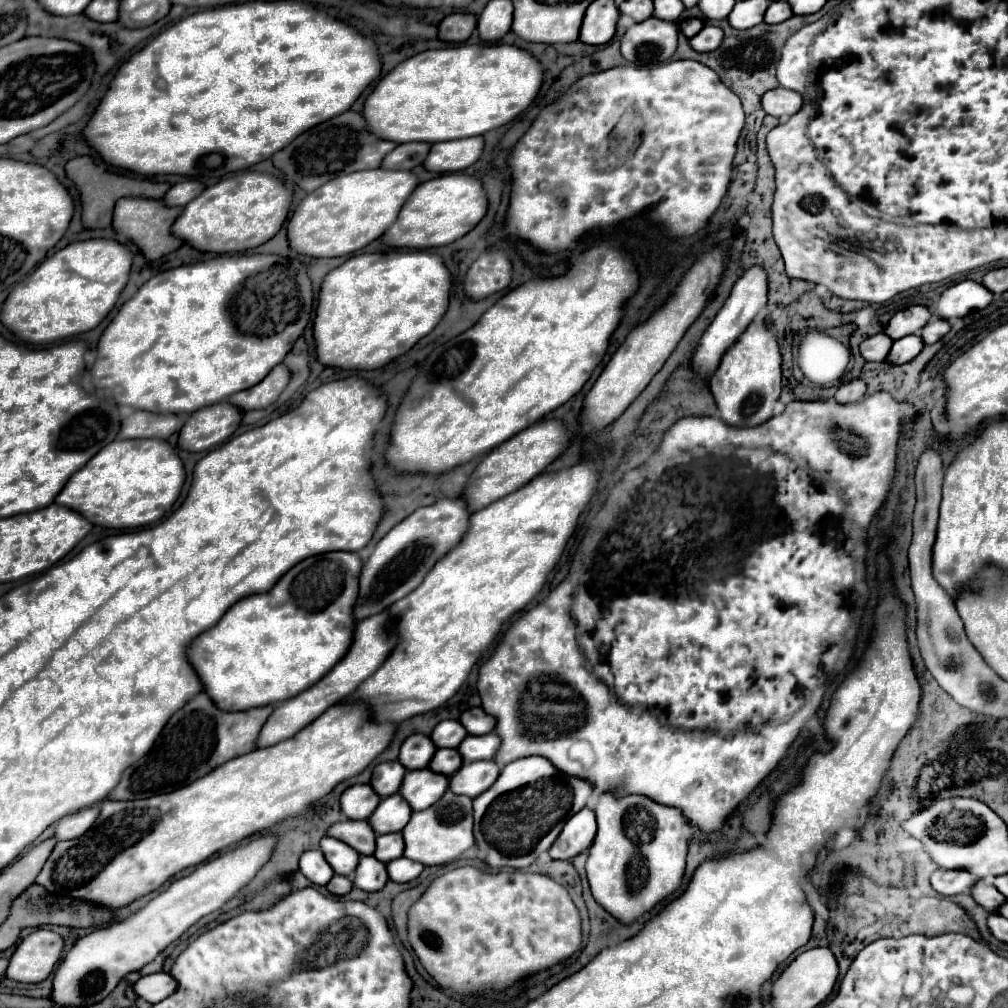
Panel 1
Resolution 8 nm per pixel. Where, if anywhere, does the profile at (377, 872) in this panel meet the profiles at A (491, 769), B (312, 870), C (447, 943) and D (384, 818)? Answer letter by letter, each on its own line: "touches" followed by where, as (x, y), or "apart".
A: apart
B: apart
C: apart
D: apart

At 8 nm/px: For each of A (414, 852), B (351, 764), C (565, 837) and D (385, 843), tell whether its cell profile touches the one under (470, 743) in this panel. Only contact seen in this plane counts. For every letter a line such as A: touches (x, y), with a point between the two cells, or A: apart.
A: apart
B: apart
C: apart
D: apart

